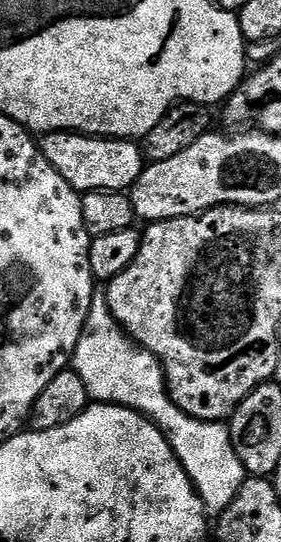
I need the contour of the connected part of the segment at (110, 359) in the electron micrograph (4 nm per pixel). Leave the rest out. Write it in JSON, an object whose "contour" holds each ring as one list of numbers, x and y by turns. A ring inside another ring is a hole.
{"contour":[[95,290,92,297,92,305,88,309,88,317,82,330,82,336,74,350,72,370,80,377,80,381,84,381,84,389,88,389,93,402,115,403,121,407,130,407,133,411,139,411,146,418,151,419,161,429,164,437,172,445,180,465,184,465,196,493,202,499,203,505,211,516,221,515,228,509,228,505,232,505,232,501,240,493,248,476,240,457,236,457,236,449,232,445,229,426,225,422,209,423,203,419,197,419,184,413,175,405,169,391,166,390,166,375,162,372,162,364,151,351,139,347,114,320,110,307,106,303,105,290]]}

